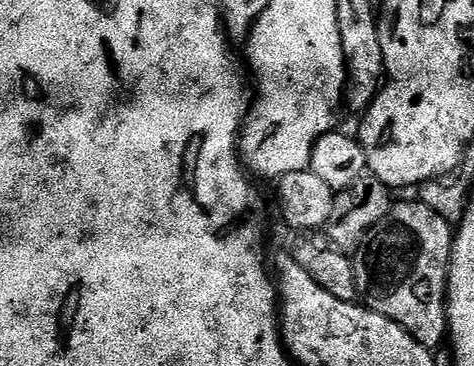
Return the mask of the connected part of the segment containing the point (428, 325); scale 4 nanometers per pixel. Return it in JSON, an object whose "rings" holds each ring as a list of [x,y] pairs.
{"rings":[[[412,198],[404,204],[392,203],[387,216],[371,232],[369,239],[353,257],[359,296],[365,301],[366,307],[397,322],[414,340],[421,342],[421,346],[432,350],[438,349],[449,336],[447,276],[451,273],[452,243],[453,225],[429,206]]]}

